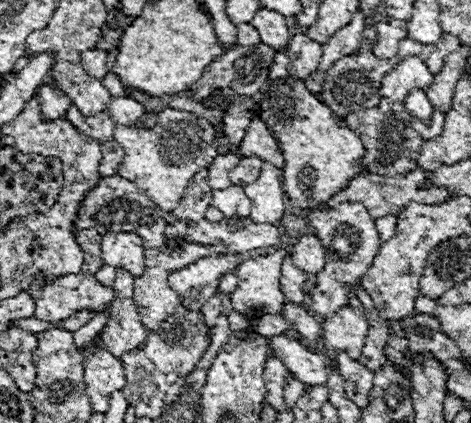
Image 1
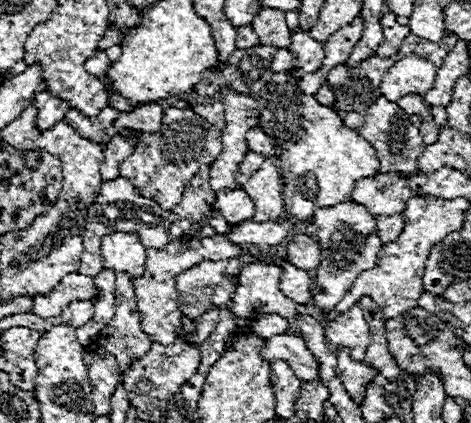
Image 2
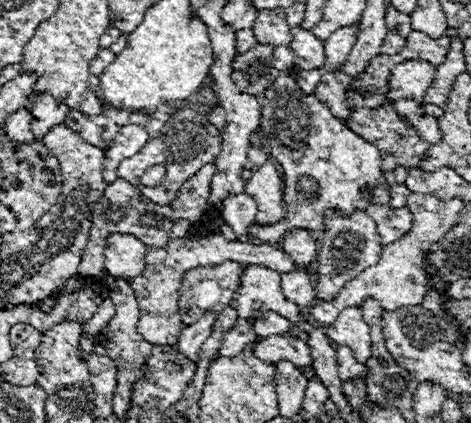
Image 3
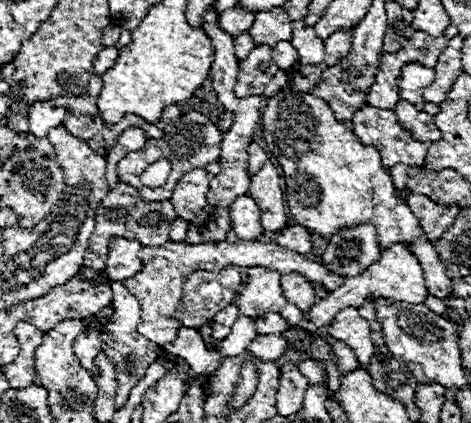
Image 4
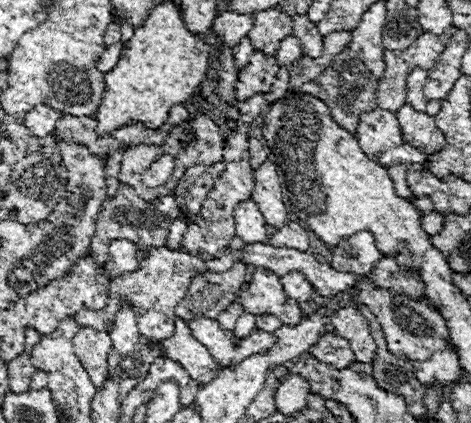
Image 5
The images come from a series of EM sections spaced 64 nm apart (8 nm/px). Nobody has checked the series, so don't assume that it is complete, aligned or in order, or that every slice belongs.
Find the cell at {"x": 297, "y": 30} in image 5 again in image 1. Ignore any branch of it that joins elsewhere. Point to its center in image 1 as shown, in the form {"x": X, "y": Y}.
{"x": 306, "y": 54}

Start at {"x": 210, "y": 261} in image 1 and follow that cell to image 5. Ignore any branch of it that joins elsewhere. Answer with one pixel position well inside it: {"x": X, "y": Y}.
{"x": 211, "y": 292}

